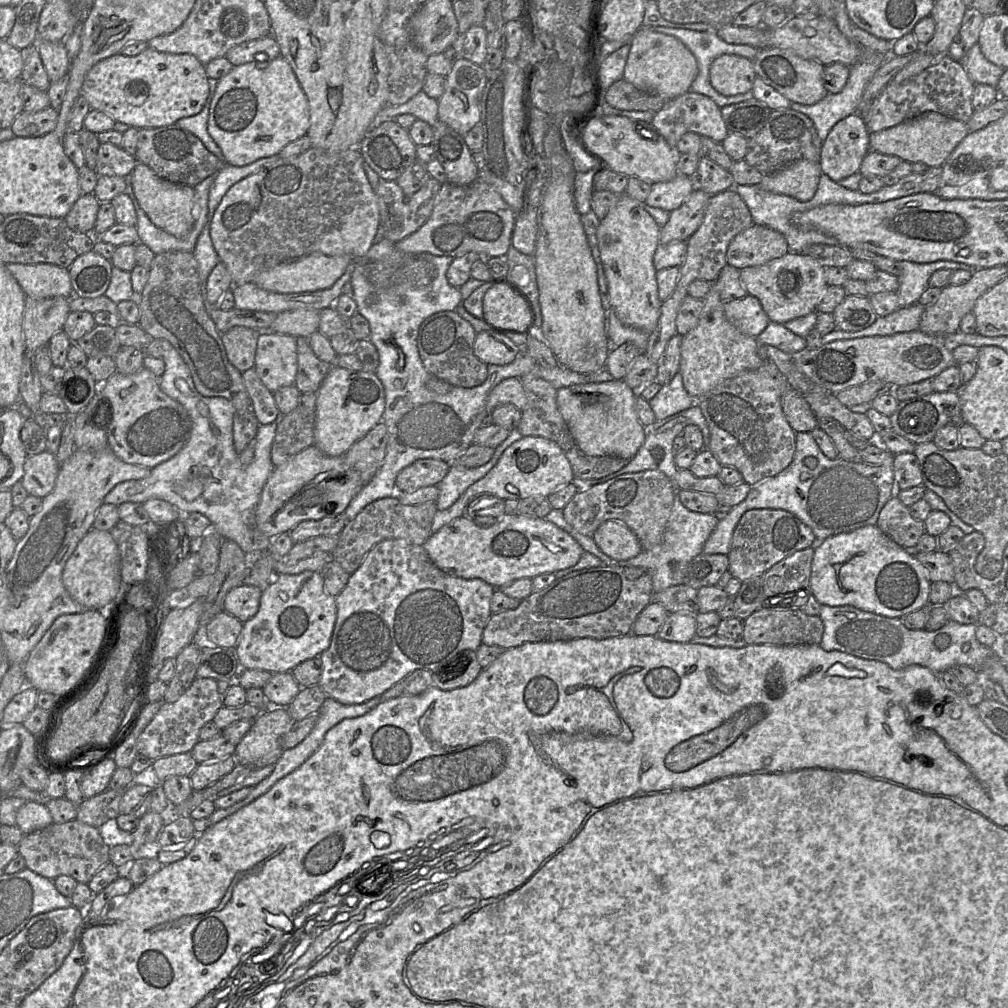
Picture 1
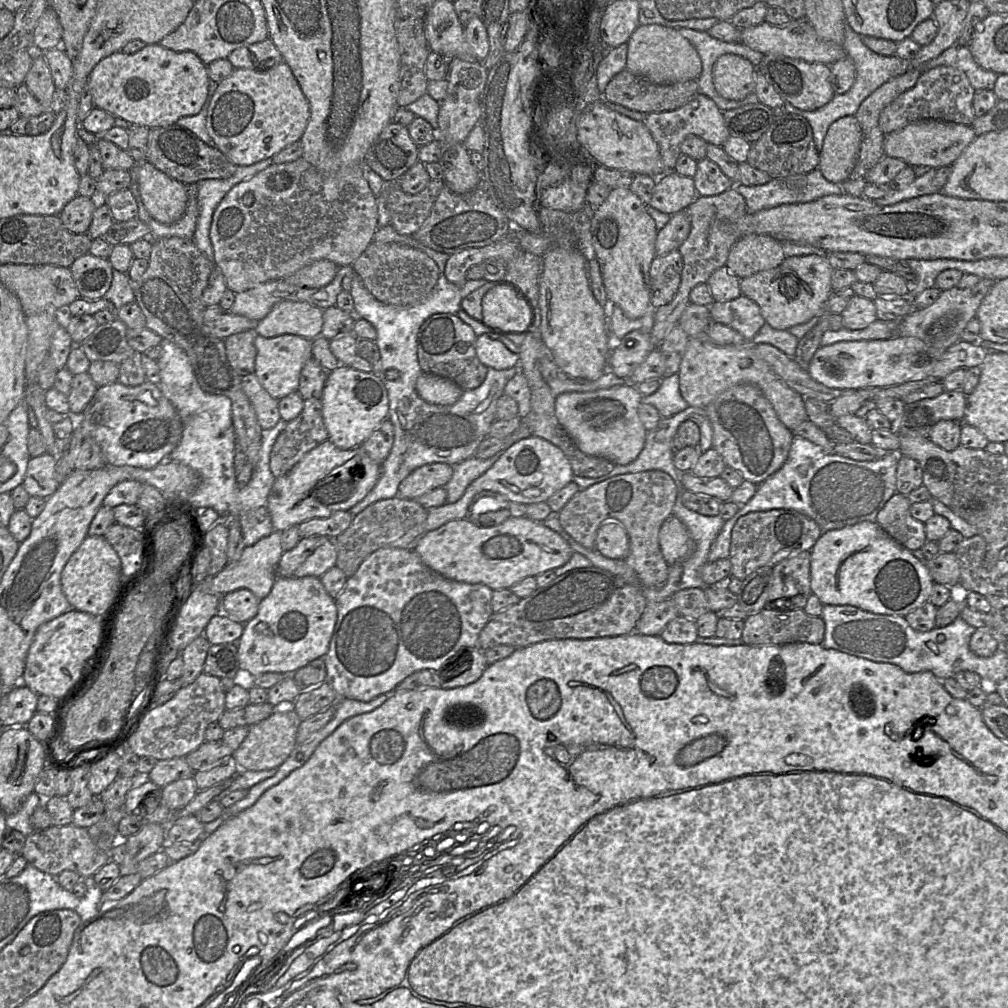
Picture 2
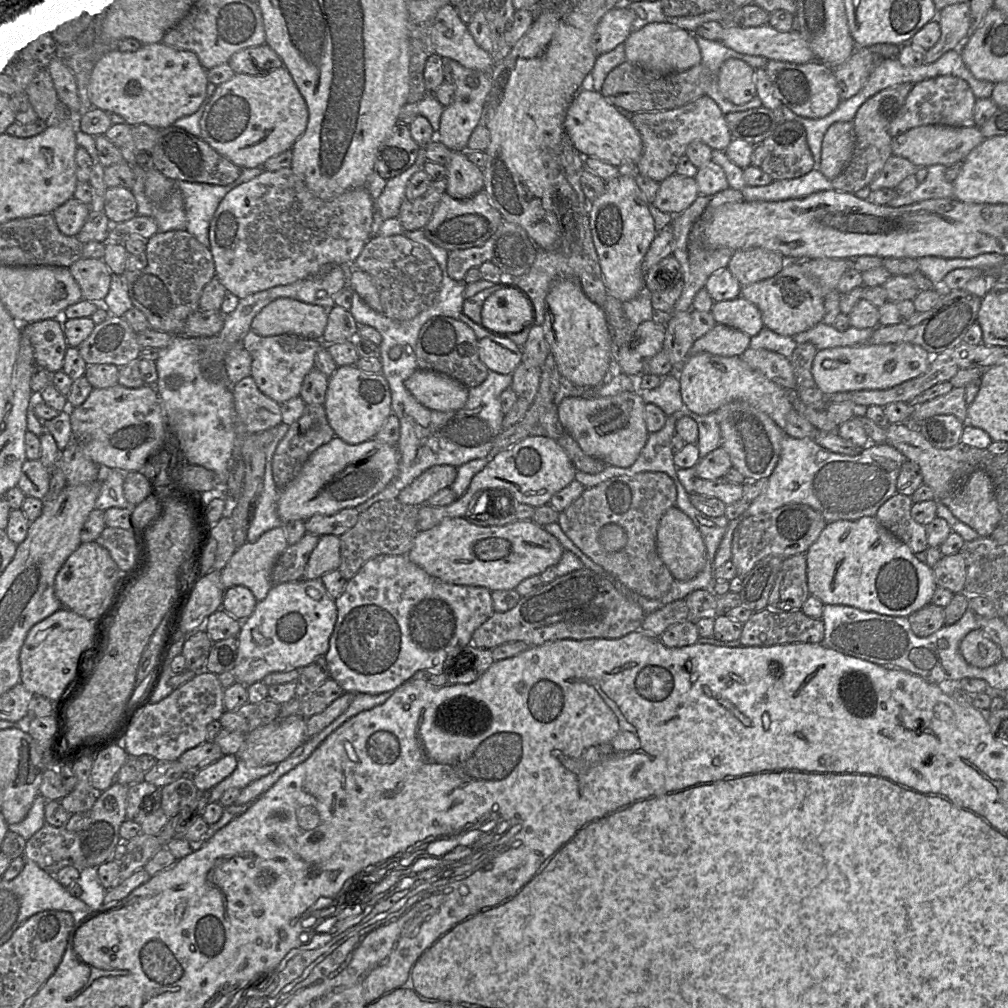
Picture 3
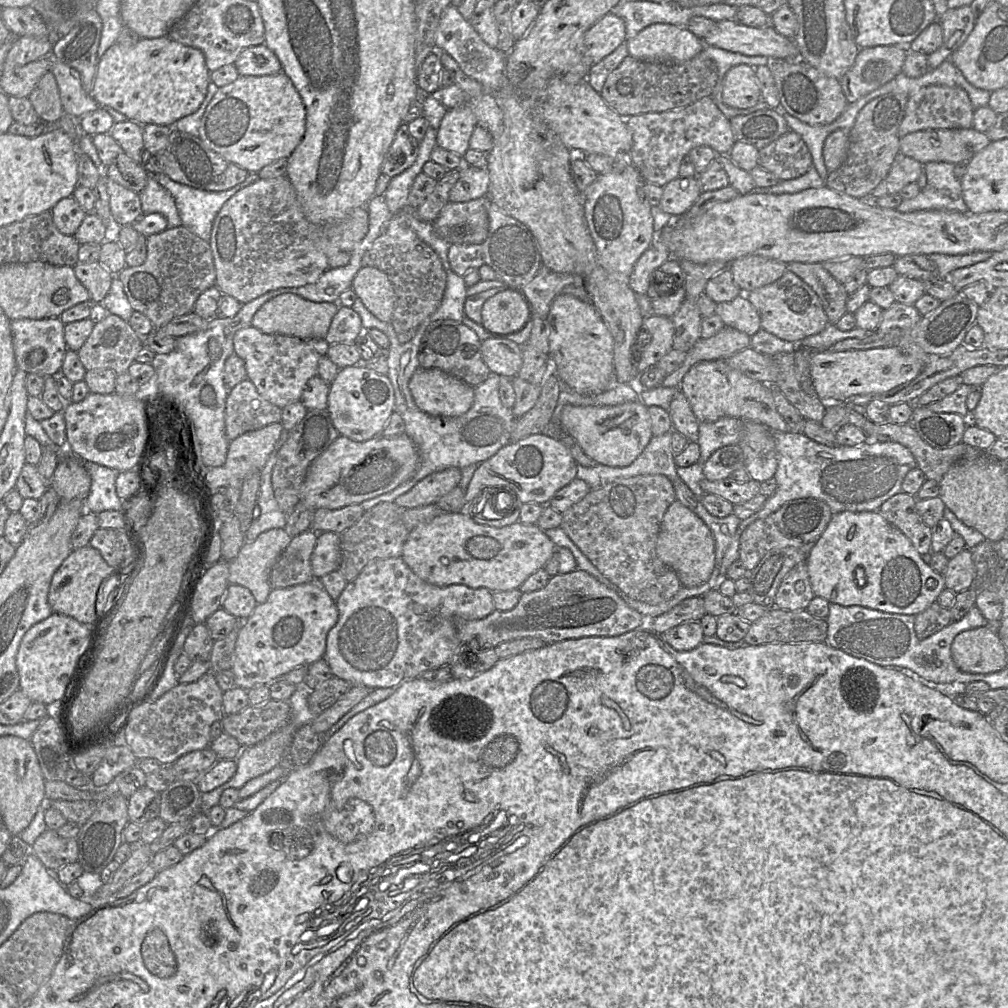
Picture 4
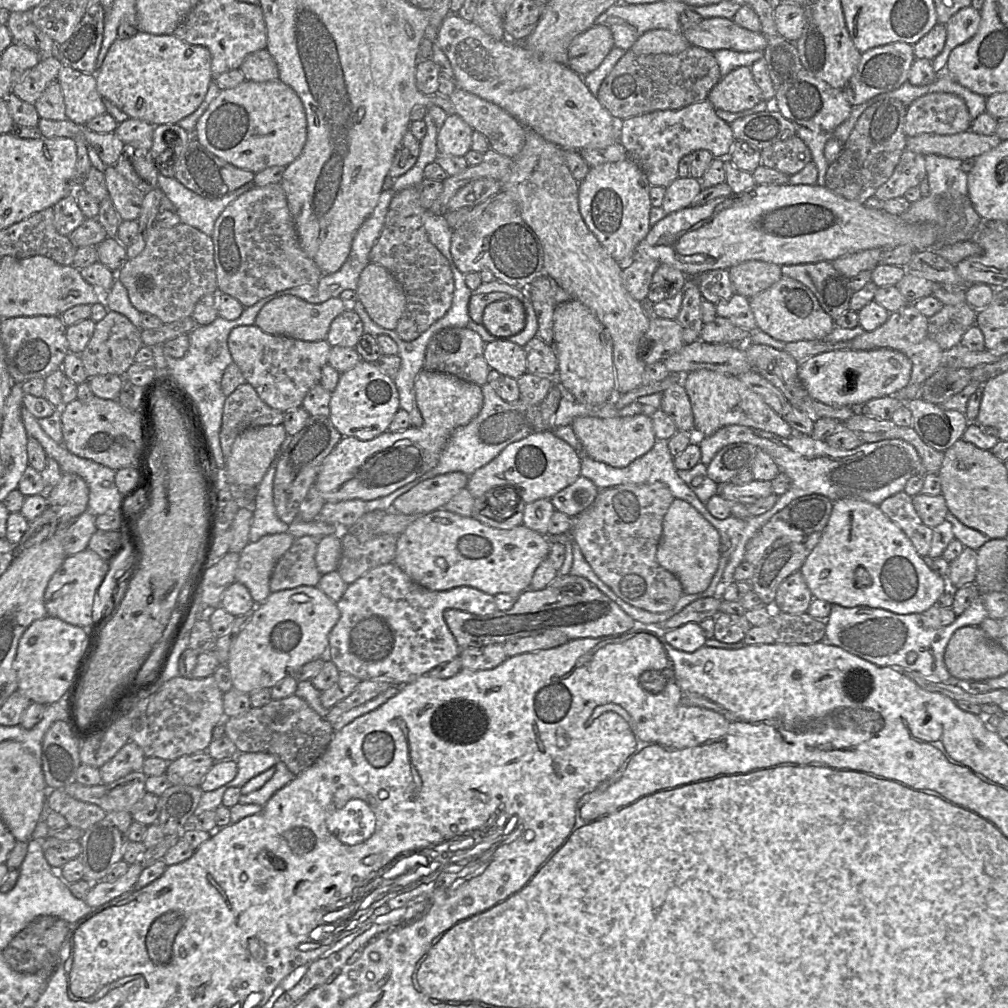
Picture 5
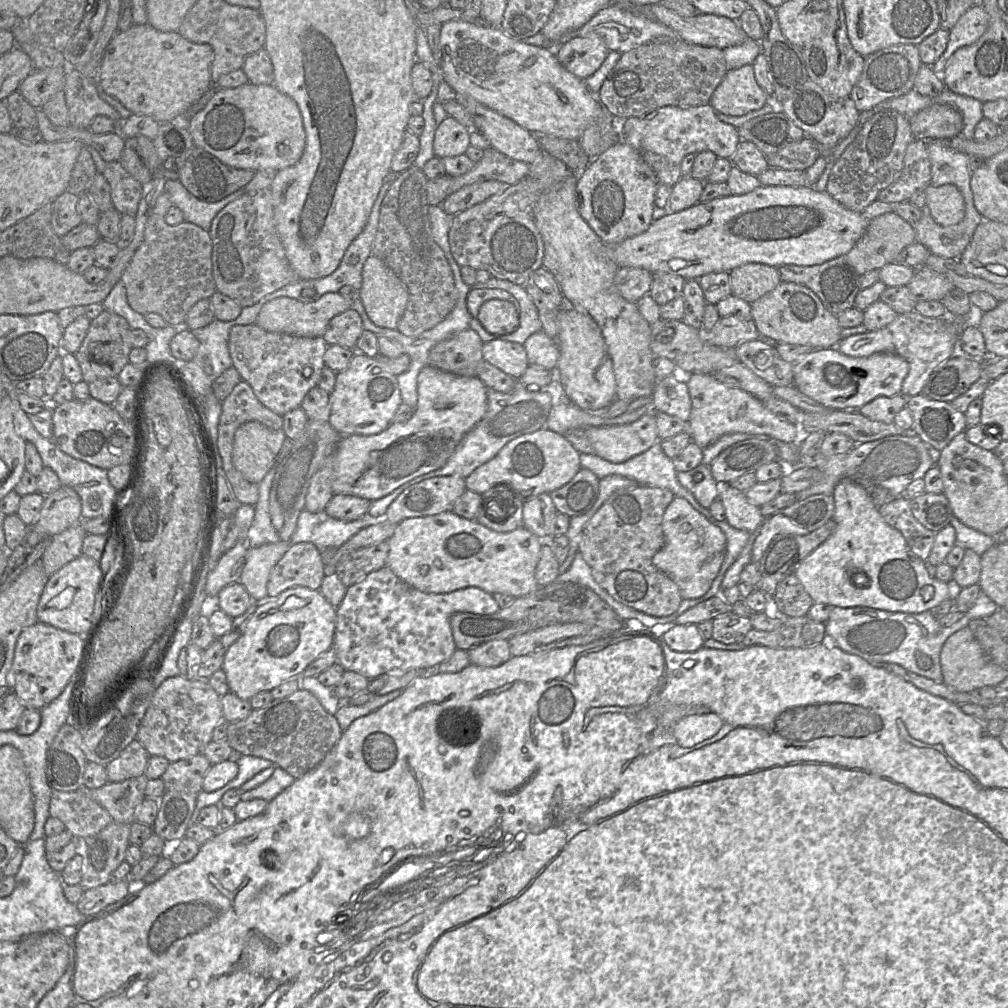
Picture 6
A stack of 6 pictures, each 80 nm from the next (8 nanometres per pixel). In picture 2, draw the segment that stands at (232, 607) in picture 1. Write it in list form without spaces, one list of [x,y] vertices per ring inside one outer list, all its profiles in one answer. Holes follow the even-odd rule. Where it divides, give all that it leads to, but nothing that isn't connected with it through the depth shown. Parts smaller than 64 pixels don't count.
[[[241,588],[221,597],[221,611],[242,624],[258,612],[260,600],[248,589]]]

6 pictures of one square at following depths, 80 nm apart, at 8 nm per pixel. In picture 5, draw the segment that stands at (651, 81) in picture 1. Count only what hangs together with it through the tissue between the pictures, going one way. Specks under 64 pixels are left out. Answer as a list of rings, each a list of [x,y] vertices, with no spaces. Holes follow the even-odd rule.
[[[653,29],[645,32],[631,47],[635,54],[678,54],[691,44],[683,33],[673,33],[665,29]]]

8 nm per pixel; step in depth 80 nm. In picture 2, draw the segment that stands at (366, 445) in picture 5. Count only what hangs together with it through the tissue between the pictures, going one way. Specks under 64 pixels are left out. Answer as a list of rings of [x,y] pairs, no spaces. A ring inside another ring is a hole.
[[[425,373],[417,378],[415,389],[420,398],[427,403],[441,406],[453,405],[463,393],[454,382]],[[326,440],[285,475],[275,478],[268,496],[274,531],[284,531],[313,518],[328,518],[338,511],[349,511],[372,490],[379,475],[380,465],[361,448],[341,450]]]

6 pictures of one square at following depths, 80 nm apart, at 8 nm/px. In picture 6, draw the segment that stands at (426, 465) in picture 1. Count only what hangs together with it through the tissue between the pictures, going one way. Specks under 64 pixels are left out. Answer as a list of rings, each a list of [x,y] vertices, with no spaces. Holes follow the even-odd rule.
[[[436,476],[404,490],[388,507],[385,520],[399,524],[408,518],[436,515],[452,508],[467,490],[466,478]]]

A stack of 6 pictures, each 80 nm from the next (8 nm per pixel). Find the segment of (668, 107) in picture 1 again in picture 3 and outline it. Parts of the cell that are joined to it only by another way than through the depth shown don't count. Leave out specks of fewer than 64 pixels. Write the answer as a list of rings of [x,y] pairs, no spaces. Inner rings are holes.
[[[702,95],[676,109],[657,113],[635,113],[630,121],[638,131],[643,144],[642,155],[635,165],[635,170],[658,183],[676,173],[679,159],[685,154],[689,143],[700,141],[713,150],[725,151],[732,140],[725,115],[707,95]]]

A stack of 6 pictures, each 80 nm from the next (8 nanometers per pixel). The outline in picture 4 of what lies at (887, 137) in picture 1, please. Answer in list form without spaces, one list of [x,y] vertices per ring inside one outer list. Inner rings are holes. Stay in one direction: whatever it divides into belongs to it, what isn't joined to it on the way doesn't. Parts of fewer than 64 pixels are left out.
[[[973,128],[922,130],[900,138],[900,153],[923,165],[928,162],[957,164],[970,160],[990,142],[985,133]]]

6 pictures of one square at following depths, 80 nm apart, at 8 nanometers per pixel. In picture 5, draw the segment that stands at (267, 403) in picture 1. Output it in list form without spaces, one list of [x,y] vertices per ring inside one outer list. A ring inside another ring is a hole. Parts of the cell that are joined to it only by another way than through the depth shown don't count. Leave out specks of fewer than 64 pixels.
[[[249,383],[239,385],[223,405],[219,438],[224,458],[229,456],[235,438],[244,430],[282,423],[283,412],[263,402]]]

